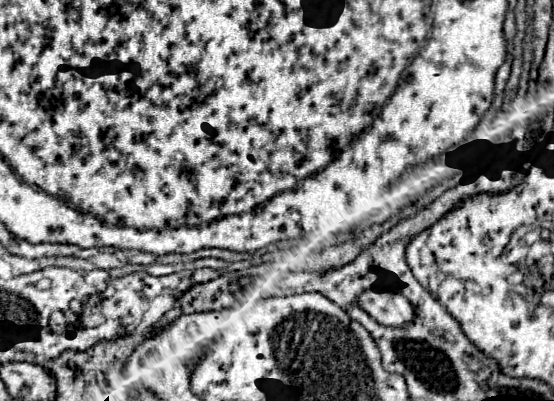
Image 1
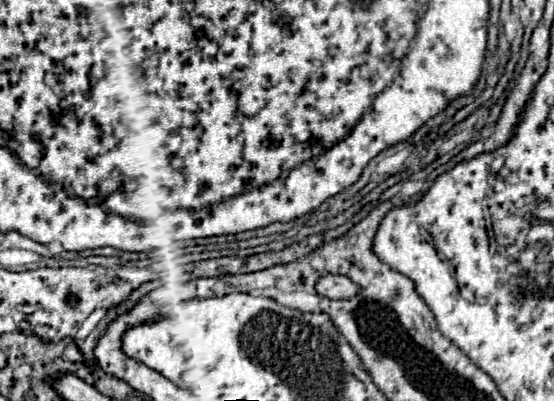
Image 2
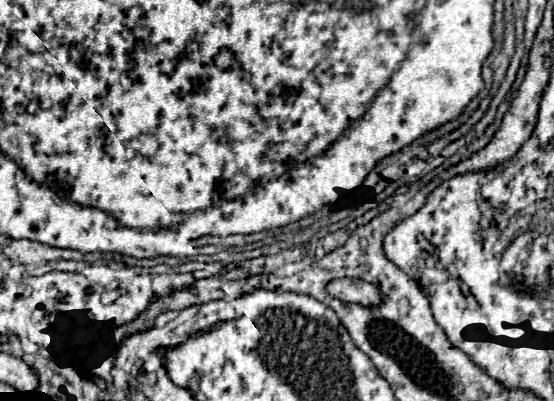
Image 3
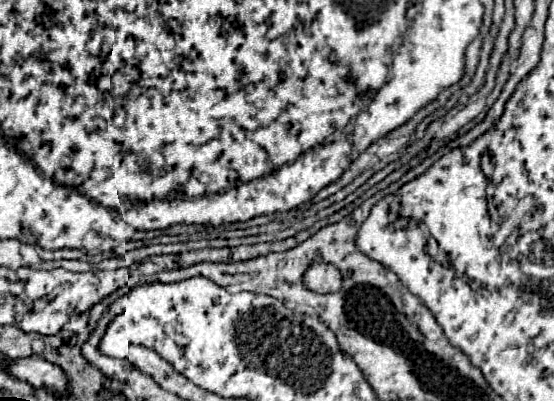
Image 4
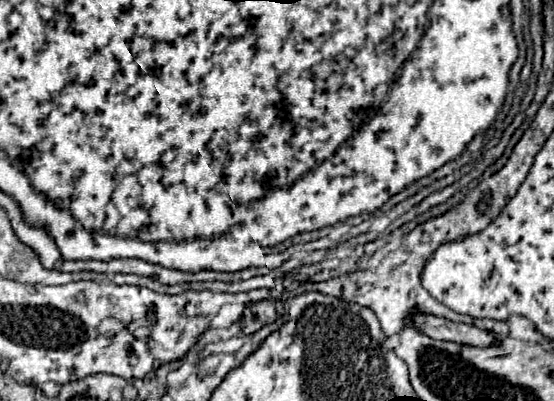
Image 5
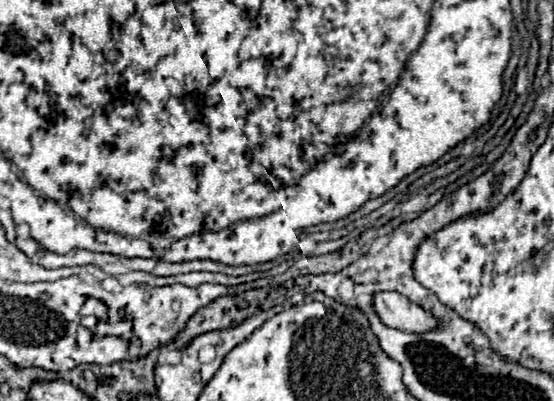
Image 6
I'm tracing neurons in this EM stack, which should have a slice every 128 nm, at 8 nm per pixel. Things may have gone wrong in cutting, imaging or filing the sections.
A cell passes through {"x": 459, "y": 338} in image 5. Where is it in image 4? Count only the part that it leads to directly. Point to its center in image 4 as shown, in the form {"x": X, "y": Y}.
{"x": 322, "y": 278}

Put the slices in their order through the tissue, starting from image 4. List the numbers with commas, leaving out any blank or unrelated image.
4, 2, 3, 1, 6, 5

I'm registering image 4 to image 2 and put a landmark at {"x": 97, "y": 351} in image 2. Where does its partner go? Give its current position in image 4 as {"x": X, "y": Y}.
{"x": 97, "y": 355}

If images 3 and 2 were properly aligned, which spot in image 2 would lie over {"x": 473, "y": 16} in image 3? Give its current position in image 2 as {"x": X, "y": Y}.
{"x": 478, "y": 19}

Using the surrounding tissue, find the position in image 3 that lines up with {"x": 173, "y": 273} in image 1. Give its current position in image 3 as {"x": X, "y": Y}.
{"x": 182, "y": 278}

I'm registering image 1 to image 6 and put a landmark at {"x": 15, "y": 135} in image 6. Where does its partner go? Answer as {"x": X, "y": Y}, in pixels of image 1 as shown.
{"x": 8, "y": 129}

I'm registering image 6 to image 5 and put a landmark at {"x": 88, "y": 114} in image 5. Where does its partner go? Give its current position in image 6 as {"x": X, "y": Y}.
{"x": 87, "y": 113}

